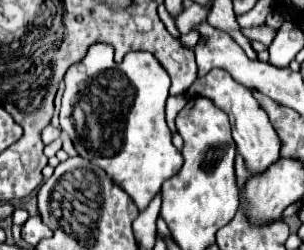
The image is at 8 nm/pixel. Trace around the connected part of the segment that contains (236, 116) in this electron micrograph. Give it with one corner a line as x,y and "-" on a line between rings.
211,69
207,75
199,77
187,91
191,97
195,95
203,95
209,97
219,109
223,109
229,115
231,121
231,129
233,129
233,139
237,143
237,151
245,161
245,169
251,175
259,175
263,171
267,171
277,159
279,159
279,137
273,131
267,113
259,107
259,103
255,101
255,97
251,95
251,91
243,85
239,85
237,81
231,79
229,73
221,71
221,69

